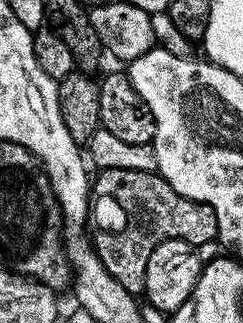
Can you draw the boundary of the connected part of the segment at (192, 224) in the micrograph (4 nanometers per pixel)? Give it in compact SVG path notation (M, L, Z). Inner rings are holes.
M103 169L92 185L92 221L98 224L102 233L115 233L126 240L126 266L117 274L119 283L135 295L146 287L146 268L152 251L165 241L186 241L195 247L202 247L205 241L213 242L218 235L216 211L176 192L156 171L149 169Z

